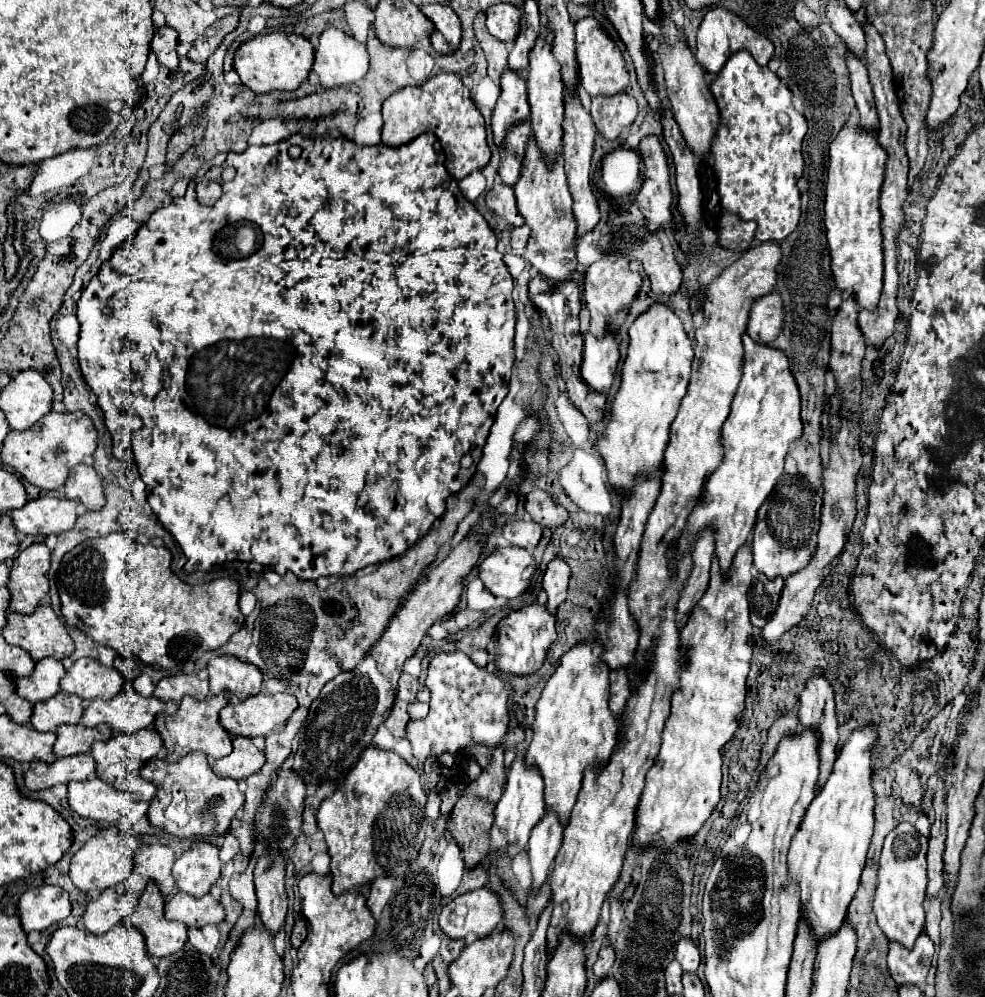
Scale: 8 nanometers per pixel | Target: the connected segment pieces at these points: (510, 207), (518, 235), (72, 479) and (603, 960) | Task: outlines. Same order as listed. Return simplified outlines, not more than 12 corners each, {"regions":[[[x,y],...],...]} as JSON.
{"regions":[[[494,184],[486,204],[510,226],[524,224],[512,186]],[[528,224],[514,228],[510,238],[512,250],[522,254],[530,228]],[[88,464],[72,468],[66,498],[88,510],[106,502],[102,478]],[[602,946],[592,972],[606,978],[614,962],[614,950]]]}

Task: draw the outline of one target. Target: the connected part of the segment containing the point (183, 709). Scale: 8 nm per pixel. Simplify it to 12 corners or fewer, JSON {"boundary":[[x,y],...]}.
{"boundary":[[228,692],[184,696],[176,714],[156,714],[166,760],[200,750],[210,760],[232,752],[218,714]]}

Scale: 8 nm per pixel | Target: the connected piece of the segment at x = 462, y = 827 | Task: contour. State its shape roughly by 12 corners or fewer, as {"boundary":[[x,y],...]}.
{"boundary":[[504,750],[466,786],[448,832],[474,868],[490,850]]}

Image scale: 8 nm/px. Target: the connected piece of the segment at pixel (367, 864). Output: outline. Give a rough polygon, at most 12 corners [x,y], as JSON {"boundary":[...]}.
{"boundary":[[368,746],[318,808],[332,892],[402,876],[420,774]]}

